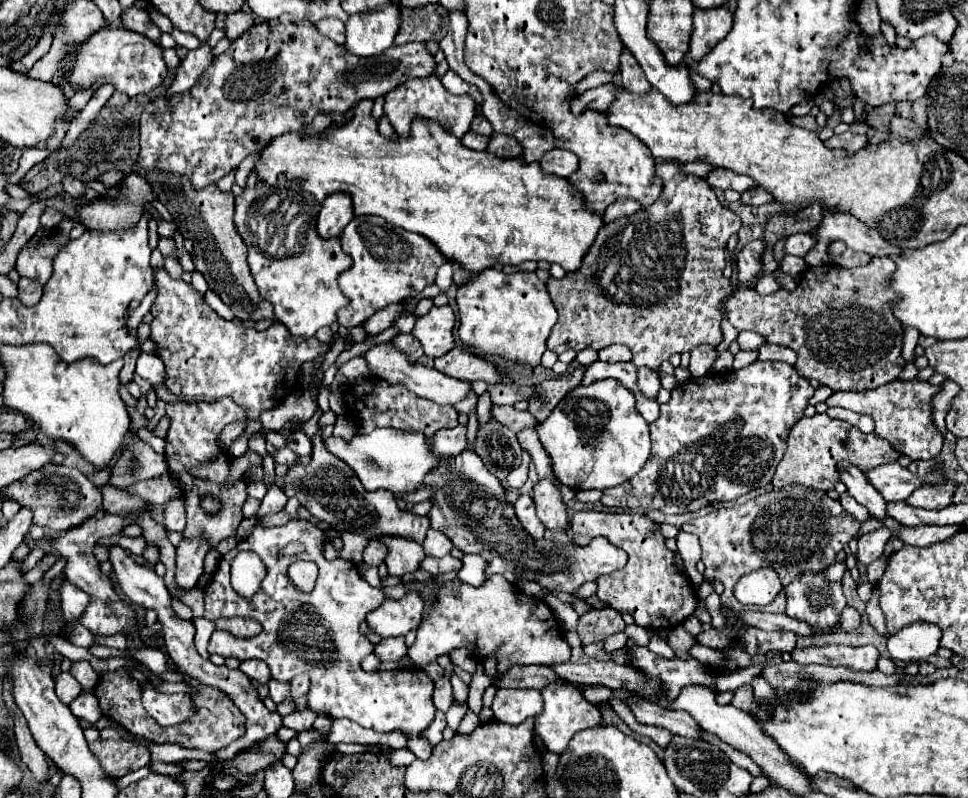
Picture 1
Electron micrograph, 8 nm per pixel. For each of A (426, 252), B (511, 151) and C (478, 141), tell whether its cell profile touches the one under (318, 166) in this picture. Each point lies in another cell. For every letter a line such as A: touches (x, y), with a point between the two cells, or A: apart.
A: touches (407, 230)
B: touches (501, 157)
C: touches (469, 147)

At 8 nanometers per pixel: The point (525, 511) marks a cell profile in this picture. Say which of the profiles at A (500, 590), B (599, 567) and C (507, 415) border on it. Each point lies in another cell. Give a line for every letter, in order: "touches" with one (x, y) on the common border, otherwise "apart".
A: apart
B: touches (523, 527)
C: apart

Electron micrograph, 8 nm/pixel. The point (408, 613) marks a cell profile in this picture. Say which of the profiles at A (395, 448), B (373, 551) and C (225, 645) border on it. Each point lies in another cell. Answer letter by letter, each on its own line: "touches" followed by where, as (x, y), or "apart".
A: apart
B: apart
C: touches (374, 609)

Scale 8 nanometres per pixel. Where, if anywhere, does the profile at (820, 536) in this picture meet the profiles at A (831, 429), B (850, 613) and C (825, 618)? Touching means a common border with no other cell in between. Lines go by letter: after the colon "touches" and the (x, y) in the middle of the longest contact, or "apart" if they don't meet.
A: touches (803, 486)
B: apart
C: touches (803, 575)

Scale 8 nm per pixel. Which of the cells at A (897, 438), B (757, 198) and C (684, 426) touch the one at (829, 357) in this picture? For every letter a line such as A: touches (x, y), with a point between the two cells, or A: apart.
A: touches (865, 389)
B: apart
C: touches (798, 374)

